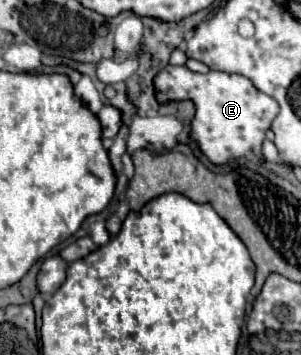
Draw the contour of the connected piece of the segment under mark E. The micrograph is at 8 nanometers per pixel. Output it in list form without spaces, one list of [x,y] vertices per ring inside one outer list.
[[[168,64],[160,76],[154,80],[160,100],[194,100],[196,118],[192,120],[192,138],[198,142],[200,150],[214,164],[226,164],[230,158],[252,158],[262,156],[262,140],[270,122],[278,114],[278,104],[268,94],[260,92],[246,76],[228,72],[208,72],[198,74],[186,66]]]

